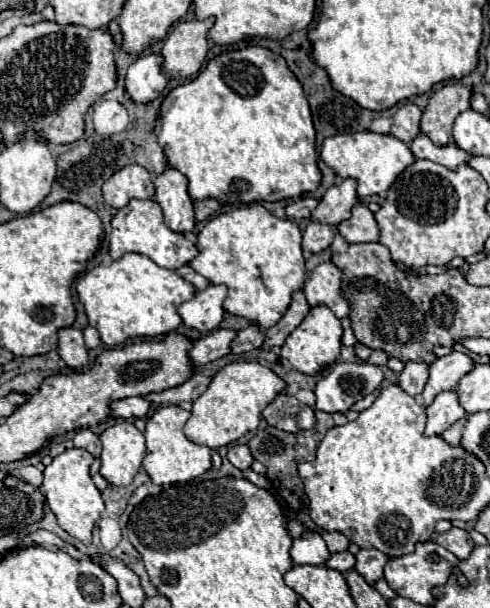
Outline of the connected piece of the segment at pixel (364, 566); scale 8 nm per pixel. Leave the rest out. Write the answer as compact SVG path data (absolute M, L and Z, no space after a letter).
M376 548L360 550L356 554L356 566L354 570L366 578L368 584L374 584L378 578L382 578L382 568L388 562L388 556Z

